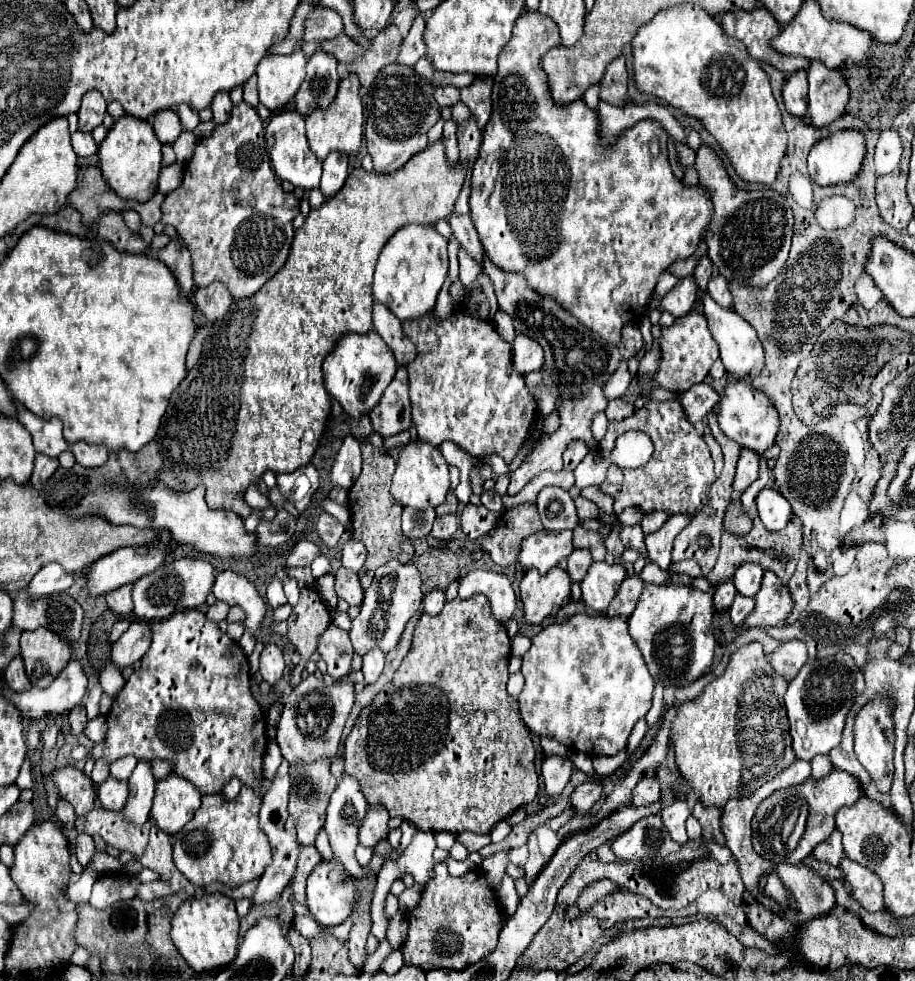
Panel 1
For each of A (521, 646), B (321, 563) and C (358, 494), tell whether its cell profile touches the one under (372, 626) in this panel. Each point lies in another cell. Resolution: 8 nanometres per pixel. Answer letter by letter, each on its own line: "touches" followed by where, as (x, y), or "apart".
A: apart
B: apart
C: touches (381, 565)

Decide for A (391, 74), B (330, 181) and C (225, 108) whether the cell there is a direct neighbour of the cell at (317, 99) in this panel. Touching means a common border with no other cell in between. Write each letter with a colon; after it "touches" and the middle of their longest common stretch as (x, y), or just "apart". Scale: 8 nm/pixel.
A: apart
B: apart
C: apart

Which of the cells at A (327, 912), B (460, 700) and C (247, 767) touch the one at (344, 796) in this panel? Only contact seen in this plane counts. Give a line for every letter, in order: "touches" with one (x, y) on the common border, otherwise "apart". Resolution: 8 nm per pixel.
A: touches (344, 868)
B: touches (359, 786)
C: apart

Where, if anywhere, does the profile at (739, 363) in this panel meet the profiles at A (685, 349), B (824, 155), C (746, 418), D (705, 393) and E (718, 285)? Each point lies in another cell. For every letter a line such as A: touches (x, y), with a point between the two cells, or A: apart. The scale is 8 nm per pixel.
A: touches (710, 332)
B: apart
C: touches (739, 378)
D: apart
E: touches (717, 301)

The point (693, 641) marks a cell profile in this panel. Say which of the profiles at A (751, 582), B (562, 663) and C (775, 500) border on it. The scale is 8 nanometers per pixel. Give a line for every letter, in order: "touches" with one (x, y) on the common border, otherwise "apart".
A: apart
B: touches (641, 652)
C: apart

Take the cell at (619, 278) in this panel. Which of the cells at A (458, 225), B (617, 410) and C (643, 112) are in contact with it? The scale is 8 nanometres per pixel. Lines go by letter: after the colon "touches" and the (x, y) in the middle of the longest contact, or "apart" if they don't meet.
A: touches (475, 231)
B: apart
C: touches (626, 130)

